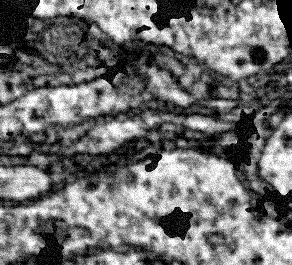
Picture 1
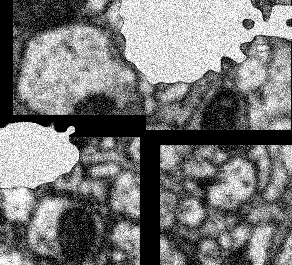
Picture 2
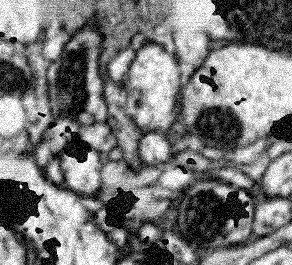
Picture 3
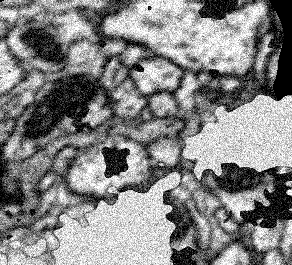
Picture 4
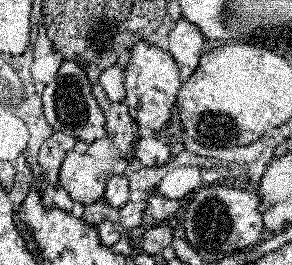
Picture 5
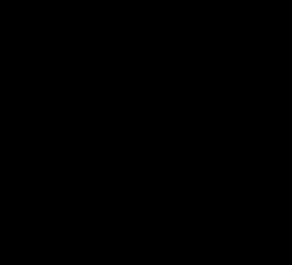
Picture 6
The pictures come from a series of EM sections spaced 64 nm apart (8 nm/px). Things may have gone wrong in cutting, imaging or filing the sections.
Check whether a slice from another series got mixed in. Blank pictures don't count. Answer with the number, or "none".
1

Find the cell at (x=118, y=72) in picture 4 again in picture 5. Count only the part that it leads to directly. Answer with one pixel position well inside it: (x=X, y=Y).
(x=51, y=153)

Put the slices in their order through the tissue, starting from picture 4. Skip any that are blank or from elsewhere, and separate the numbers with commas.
4, 3, 5, 2

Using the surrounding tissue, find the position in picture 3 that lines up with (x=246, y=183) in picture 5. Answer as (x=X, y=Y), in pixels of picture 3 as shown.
(x=242, y=181)

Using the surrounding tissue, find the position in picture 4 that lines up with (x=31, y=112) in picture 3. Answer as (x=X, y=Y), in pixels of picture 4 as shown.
(x=80, y=49)

